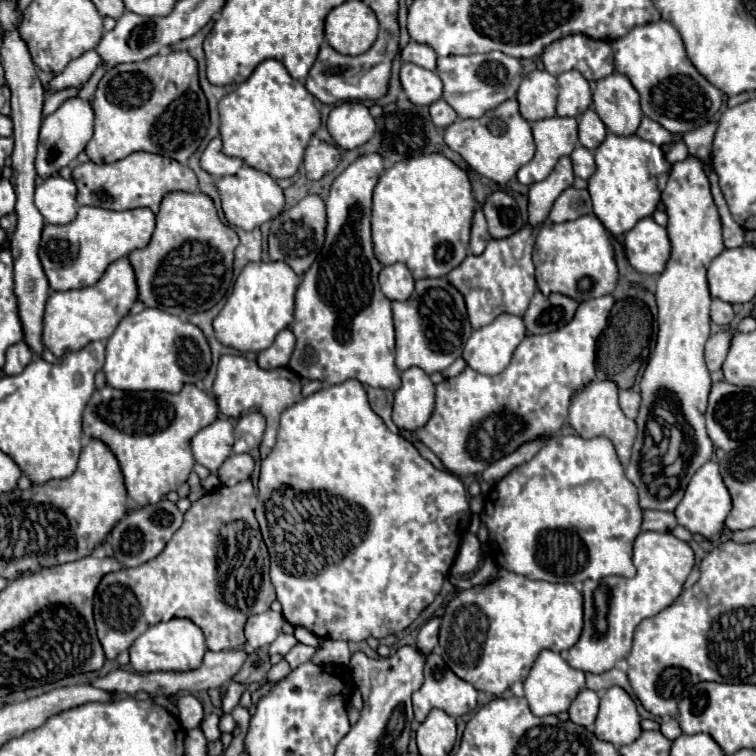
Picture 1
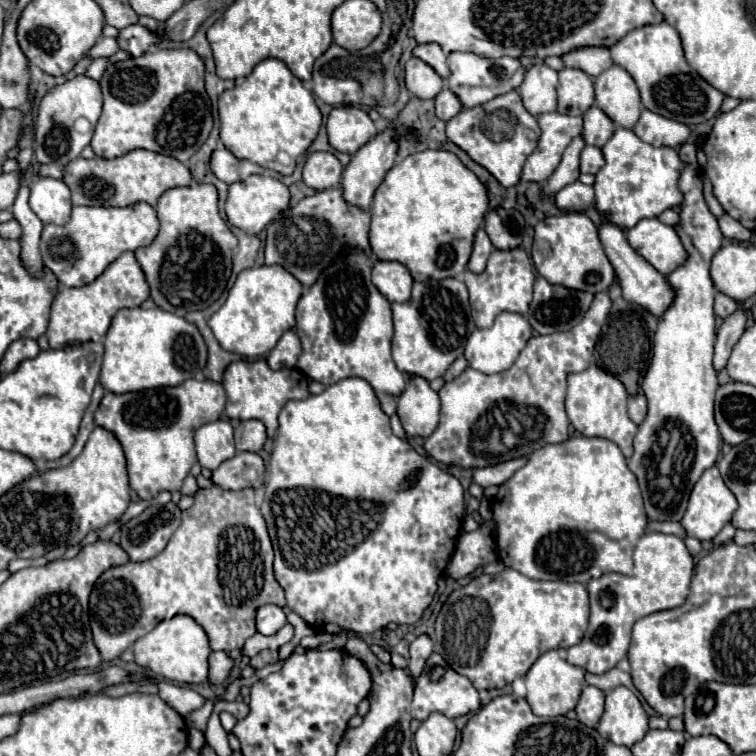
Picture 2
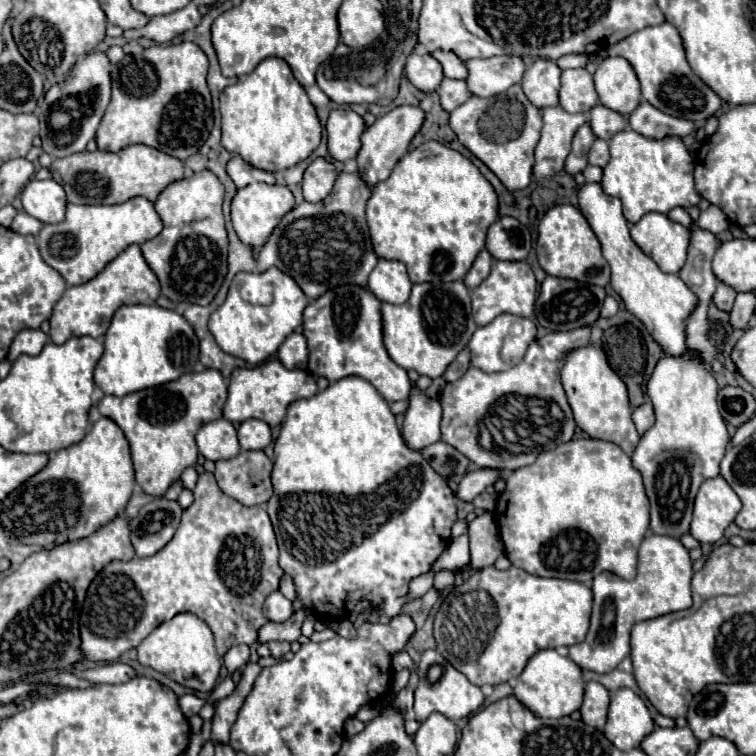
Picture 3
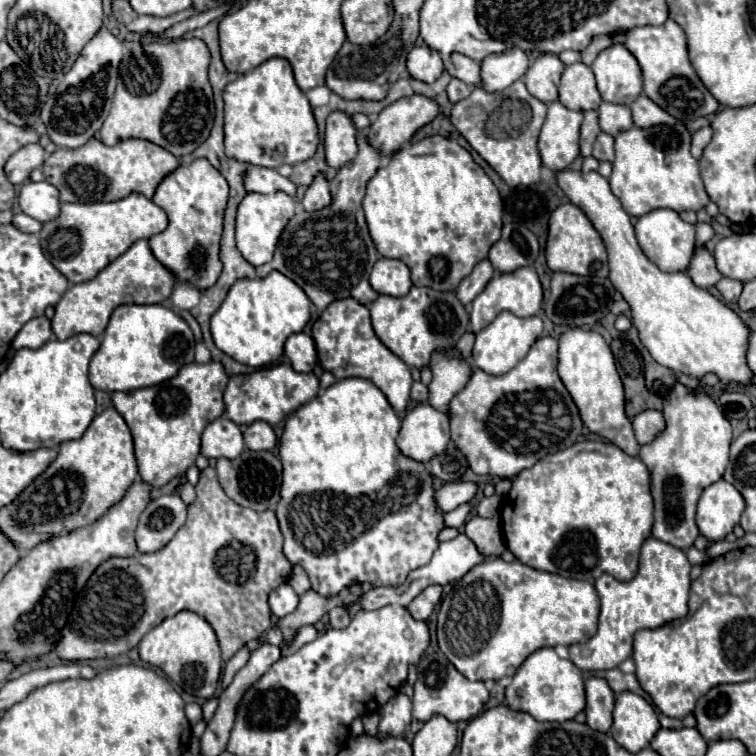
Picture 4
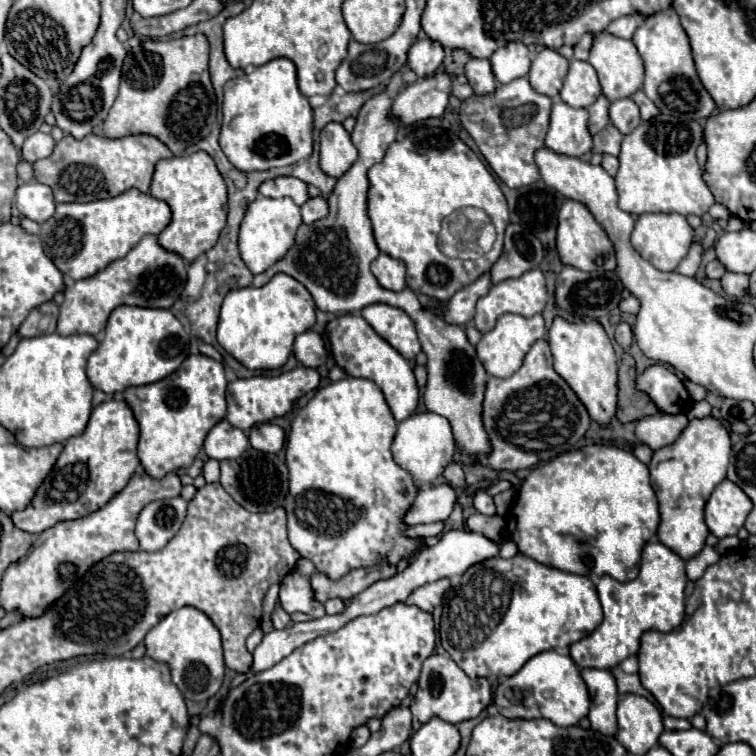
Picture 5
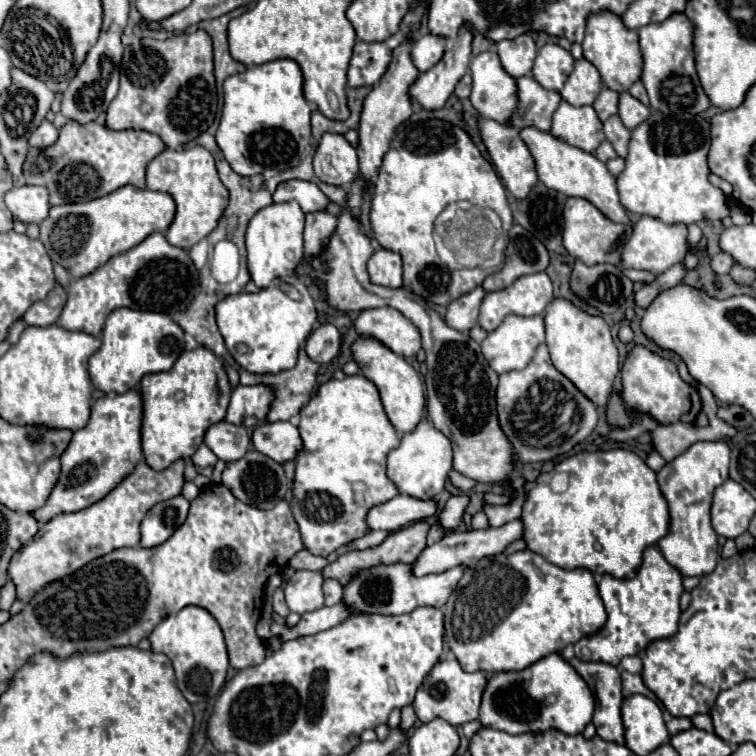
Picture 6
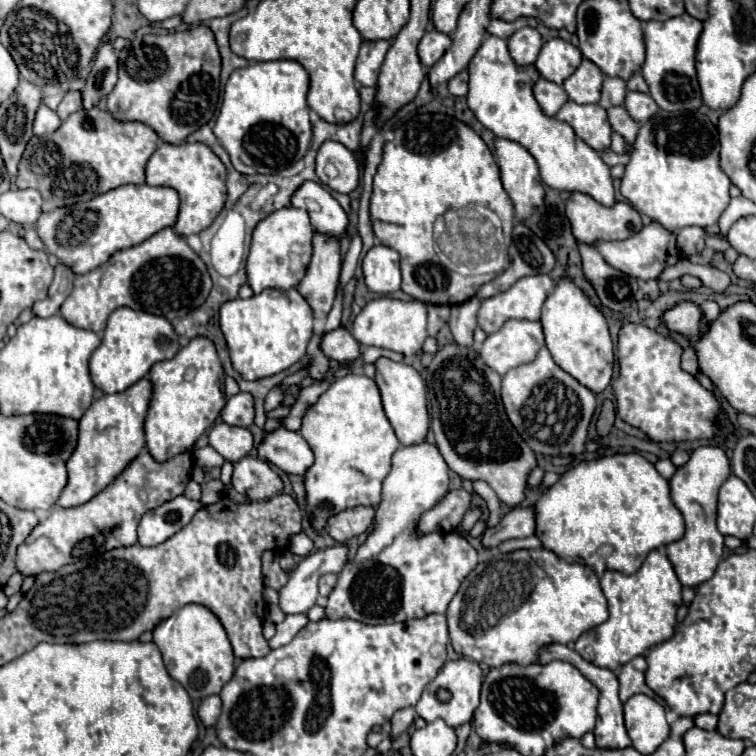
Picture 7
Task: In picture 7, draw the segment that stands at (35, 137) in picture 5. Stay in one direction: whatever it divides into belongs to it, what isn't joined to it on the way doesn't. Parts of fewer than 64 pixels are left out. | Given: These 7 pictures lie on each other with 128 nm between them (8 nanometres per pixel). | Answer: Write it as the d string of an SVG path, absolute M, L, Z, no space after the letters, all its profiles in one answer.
M40 104L38 112L36 112L36 118L34 118L34 134L36 136L46 136L48 132L54 132L58 126L60 126L60 118L54 110L50 110L48 106Z

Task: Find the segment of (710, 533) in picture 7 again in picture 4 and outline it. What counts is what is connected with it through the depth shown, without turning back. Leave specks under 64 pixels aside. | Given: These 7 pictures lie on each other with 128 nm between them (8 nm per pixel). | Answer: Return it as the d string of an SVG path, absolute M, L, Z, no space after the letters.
M674 384L670 388L670 394L664 396L664 418L666 418L666 430L656 436L652 444L642 446L640 460L648 466L650 478L652 478L652 496L654 496L654 538L668 542L680 550L686 550L694 544L698 538L698 526L696 526L696 504L704 488L718 482L728 466L728 452L732 442L732 428L730 422L724 418L720 408L714 404L714 400L708 394L690 394L686 386Z

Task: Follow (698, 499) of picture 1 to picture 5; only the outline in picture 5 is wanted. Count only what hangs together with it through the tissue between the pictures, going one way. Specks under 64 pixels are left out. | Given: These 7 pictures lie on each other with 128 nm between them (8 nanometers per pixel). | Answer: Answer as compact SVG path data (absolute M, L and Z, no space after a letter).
M724 480L706 502L706 524L718 538L736 536L752 510L752 500L734 482Z

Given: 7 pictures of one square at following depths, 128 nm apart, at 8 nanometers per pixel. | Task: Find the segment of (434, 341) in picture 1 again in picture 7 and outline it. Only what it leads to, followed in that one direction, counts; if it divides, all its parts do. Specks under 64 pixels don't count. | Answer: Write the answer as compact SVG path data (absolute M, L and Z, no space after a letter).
M376 298L370 300L352 324L352 336L362 346L380 346L404 354L406 358L418 354L426 340L426 304L418 300L398 300L398 298Z

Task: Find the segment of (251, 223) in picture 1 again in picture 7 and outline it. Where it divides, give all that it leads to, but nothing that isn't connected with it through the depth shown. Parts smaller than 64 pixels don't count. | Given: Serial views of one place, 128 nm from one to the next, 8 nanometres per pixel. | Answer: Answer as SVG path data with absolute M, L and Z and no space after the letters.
M280 208L272 212L268 218L260 220L254 228L250 252L246 258L248 284L254 290L254 294L260 294L266 288L296 288L304 278L312 258L312 236L314 228L310 224L310 216L306 210L300 208Z

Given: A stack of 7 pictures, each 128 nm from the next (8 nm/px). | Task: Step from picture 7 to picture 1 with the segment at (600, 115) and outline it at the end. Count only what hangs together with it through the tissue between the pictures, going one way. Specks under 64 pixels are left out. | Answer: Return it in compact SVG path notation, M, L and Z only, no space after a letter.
M552 116L532 122L532 134L536 140L536 156L518 170L522 184L536 184L544 180L558 158L568 156L578 142L578 120Z

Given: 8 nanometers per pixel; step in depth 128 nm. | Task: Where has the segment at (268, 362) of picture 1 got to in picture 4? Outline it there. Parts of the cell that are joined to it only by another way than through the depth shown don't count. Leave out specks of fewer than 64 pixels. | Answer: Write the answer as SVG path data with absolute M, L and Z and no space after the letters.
M306 332L292 334L286 340L284 354L290 358L290 364L292 364L292 368L296 368L296 372L312 372L318 362L314 338Z

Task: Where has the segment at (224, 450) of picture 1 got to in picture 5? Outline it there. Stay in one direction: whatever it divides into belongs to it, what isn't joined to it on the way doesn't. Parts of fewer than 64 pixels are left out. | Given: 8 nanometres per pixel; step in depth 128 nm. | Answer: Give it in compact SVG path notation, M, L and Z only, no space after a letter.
M220 420L206 436L204 452L216 460L234 460L248 448L248 438L240 428L228 424L228 420Z

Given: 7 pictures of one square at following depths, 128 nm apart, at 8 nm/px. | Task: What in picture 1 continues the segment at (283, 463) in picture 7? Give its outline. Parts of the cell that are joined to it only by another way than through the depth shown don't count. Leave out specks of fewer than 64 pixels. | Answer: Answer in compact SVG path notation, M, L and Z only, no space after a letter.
M250 412L242 416L236 424L236 442L234 442L234 452L252 452L254 448L260 446L262 434L266 430L266 420L260 412Z

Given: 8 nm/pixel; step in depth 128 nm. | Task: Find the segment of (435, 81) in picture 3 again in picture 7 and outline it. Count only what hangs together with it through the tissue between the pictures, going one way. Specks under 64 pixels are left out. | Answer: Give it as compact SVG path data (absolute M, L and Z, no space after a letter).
M438 30L426 32L424 38L420 40L420 48L418 48L418 56L420 56L422 64L426 68L434 66L444 56L444 52L450 48L450 44L452 44L452 40L448 34L438 32Z

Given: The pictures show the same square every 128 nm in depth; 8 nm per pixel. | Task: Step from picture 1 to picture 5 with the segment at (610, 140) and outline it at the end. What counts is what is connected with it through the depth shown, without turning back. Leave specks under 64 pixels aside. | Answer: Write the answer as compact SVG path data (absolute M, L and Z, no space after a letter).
M658 114L626 134L620 152L620 168L616 172L616 188L620 196L618 206L638 216L646 212L676 212L682 216L706 214L716 200L706 186L696 160L696 148L702 140L704 128L700 122L680 120L666 114Z

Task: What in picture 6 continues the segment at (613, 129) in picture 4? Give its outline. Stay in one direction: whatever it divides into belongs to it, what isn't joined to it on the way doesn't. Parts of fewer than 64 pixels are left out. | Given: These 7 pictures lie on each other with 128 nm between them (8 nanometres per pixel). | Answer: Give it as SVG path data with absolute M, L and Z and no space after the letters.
M630 92L620 94L620 104L618 104L618 116L622 118L626 128L636 128L650 116L650 108L644 106L640 100L636 100Z

